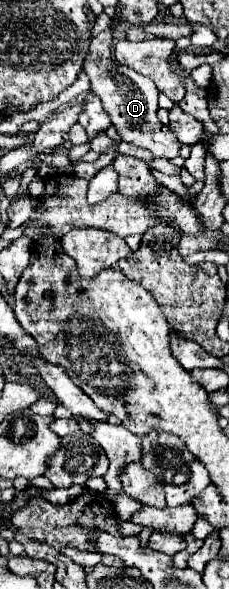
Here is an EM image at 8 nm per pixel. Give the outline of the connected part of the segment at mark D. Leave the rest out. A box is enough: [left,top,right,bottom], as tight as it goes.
[83,26,181,160]

